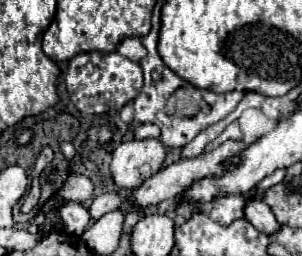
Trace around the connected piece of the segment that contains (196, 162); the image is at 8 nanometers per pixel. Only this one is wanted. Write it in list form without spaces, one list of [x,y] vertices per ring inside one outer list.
[[[228,140],[224,142],[222,146],[218,146],[216,150],[212,152],[204,152],[204,156],[198,156],[198,158],[192,158],[192,160],[180,160],[176,164],[170,164],[166,168],[162,168],[160,172],[156,172],[154,176],[150,176],[142,186],[138,186],[132,194],[130,194],[130,202],[132,206],[136,208],[146,208],[146,206],[154,206],[162,200],[168,200],[168,198],[174,198],[176,194],[180,194],[184,188],[190,186],[190,182],[194,180],[200,180],[204,176],[220,176],[224,172],[224,166],[222,162],[240,162],[238,154],[246,148],[244,142],[234,142],[234,140]]]

